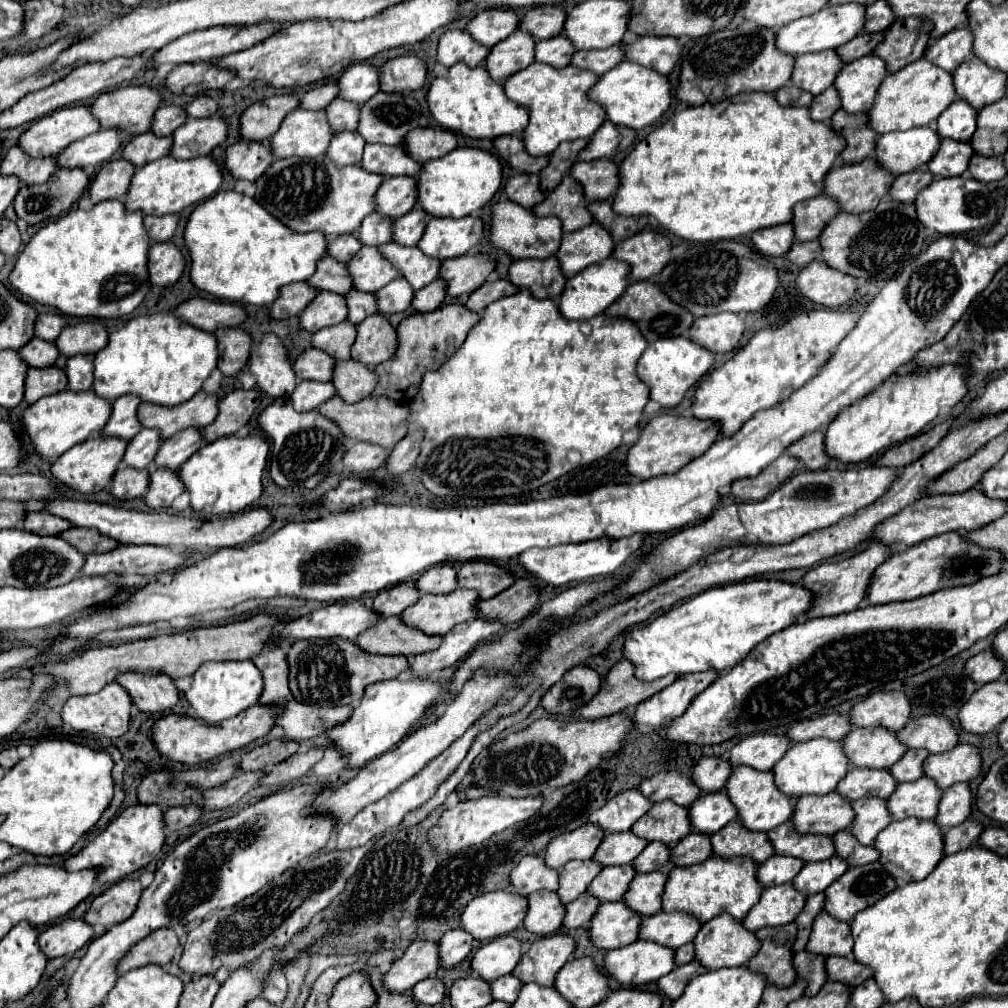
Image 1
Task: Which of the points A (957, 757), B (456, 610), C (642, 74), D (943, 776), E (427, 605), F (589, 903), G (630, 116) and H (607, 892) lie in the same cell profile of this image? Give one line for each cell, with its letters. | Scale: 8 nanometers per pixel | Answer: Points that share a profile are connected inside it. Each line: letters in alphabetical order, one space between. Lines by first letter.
A D
B E
C G
F
H

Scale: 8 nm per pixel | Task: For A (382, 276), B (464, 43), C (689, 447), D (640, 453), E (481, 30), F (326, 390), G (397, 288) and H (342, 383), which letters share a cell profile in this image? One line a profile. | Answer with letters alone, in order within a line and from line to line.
A
B
C D
E
F
G
H

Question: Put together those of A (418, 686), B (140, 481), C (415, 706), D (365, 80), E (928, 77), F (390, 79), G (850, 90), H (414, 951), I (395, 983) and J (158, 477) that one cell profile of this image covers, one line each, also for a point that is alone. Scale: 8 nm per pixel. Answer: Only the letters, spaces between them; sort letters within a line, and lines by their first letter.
A C
B
D
E
F
G
H I
J

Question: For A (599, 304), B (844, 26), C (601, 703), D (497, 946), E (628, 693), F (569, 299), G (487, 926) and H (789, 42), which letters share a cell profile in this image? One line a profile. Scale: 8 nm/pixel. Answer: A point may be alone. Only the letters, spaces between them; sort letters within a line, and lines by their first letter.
A F
B H
C E
D
G

